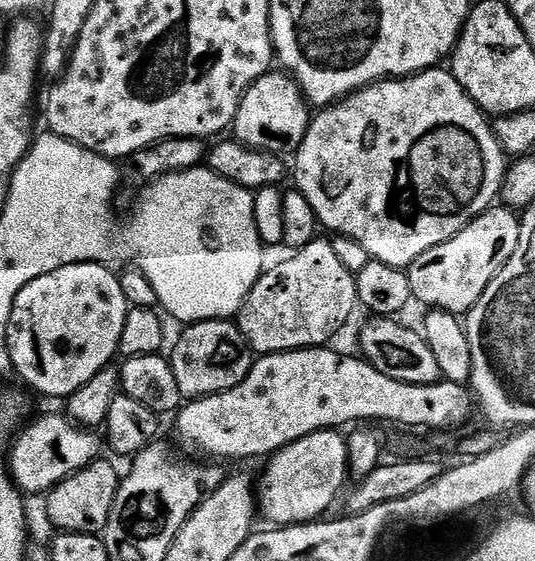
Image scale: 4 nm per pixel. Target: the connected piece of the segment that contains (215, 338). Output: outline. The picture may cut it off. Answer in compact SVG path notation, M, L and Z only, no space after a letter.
M200 320L182 329L183 337L175 344L175 349L169 352L169 359L173 366L173 375L177 378L177 390L181 390L184 401L202 400L204 396L216 396L222 392L233 390L249 374L255 365L256 353L251 350L251 343L241 334L238 323L226 320Z

